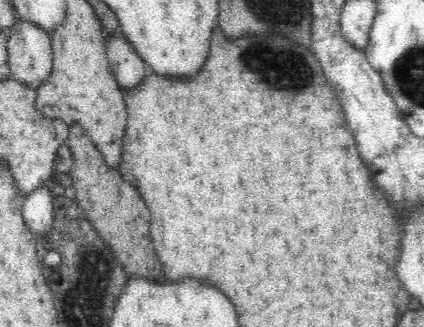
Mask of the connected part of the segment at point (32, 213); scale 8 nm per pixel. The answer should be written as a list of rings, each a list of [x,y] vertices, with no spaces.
[[[38,188],[35,192],[20,199],[22,217],[29,231],[37,237],[46,237],[52,231],[54,214],[52,209],[54,195],[51,189]]]

